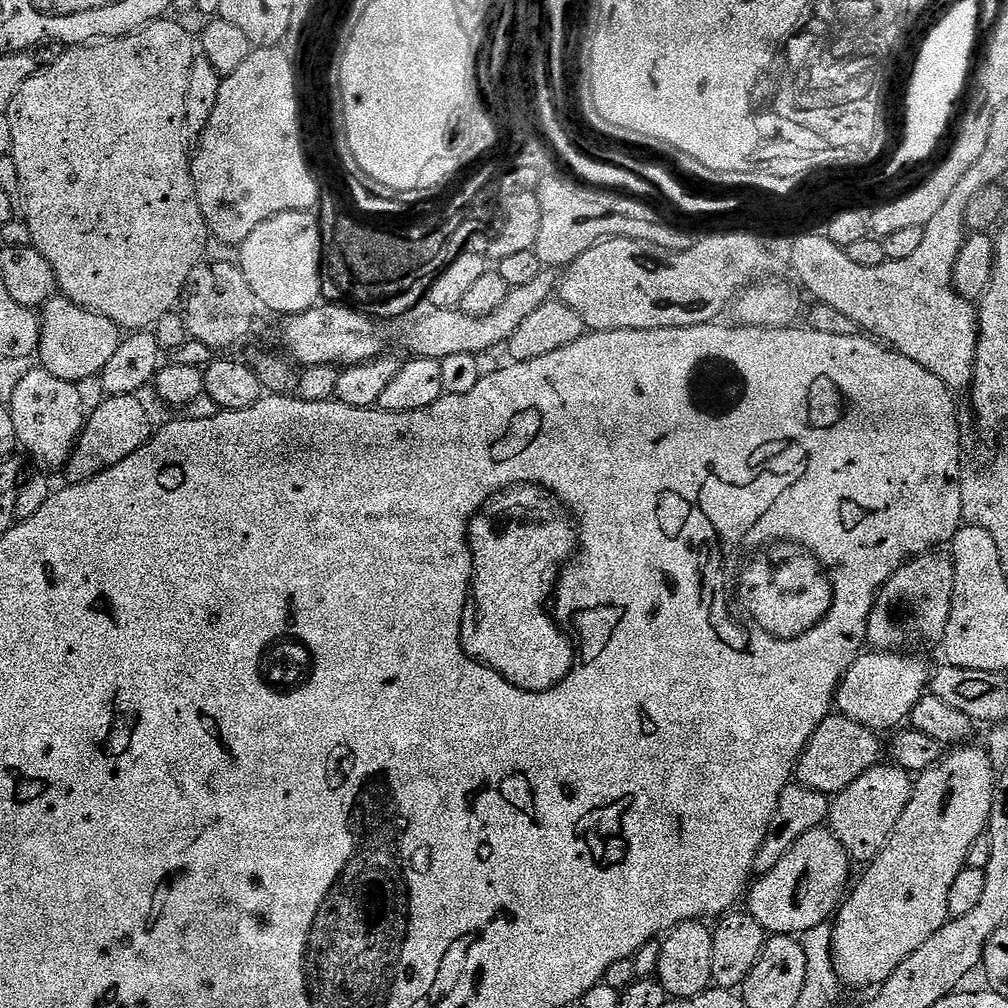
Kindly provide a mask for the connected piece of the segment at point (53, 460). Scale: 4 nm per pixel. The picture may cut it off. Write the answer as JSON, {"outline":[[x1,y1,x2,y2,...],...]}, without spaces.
{"outline":[[32,366,22,382,18,382,18,390,14,390,10,398,10,407,19,447,32,455,33,462,40,467,37,469,63,469,70,454,76,449,76,440,84,429,86,419,79,387,71,380,54,378,54,374,42,367]]}

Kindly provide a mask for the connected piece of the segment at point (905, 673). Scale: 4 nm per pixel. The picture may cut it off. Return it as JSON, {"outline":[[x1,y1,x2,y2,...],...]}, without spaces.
{"outline":[[879,650,861,654,848,667,836,690,835,711,873,730,899,729,903,725,900,723,911,717,914,706,925,695,930,684,930,668,916,656,919,655]]}

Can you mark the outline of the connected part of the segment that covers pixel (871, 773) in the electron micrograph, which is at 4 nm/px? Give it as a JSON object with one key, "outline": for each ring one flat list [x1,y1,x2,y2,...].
{"outline":[[881,762,866,770,858,782,836,793,828,810,827,823,855,863,857,860,861,866,871,864,874,857,887,846,898,826,898,818,902,818,910,802,913,787,913,777,903,768,892,762]]}

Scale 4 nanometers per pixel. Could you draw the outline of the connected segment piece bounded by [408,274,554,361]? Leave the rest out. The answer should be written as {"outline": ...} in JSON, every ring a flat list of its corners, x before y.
{"outline":[[541,274,534,282,529,282,517,288,509,287,507,300,490,314,485,316,467,316,459,310,436,310,433,316,424,316,412,328,408,336,408,348,413,357,425,356,431,360,445,360,450,354,485,354,491,348,507,345,508,339,522,326,522,321,538,310,547,300,553,299,554,284,548,274]]}

